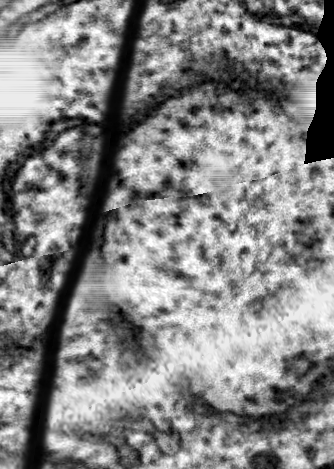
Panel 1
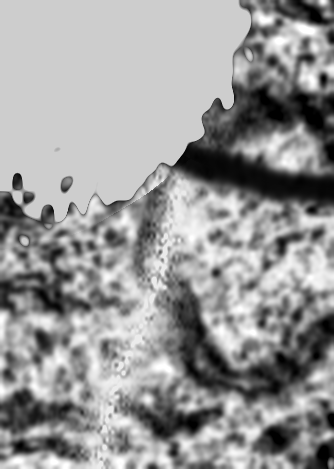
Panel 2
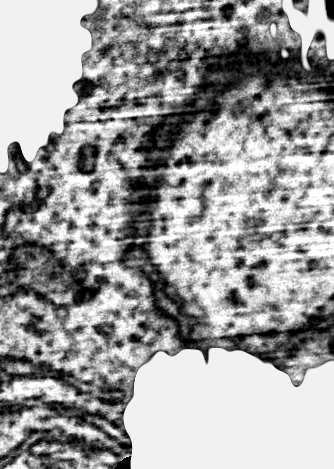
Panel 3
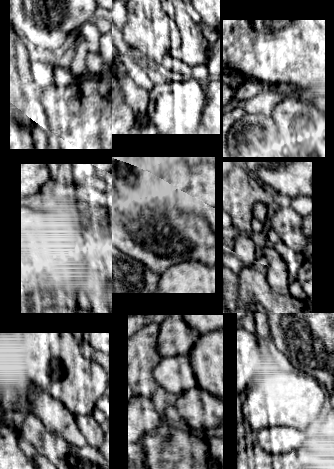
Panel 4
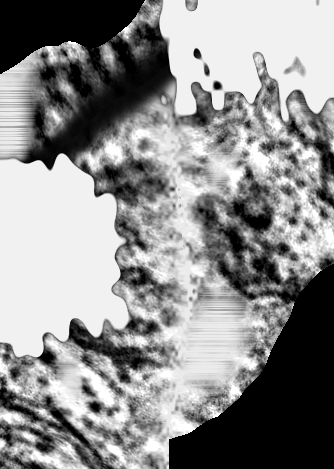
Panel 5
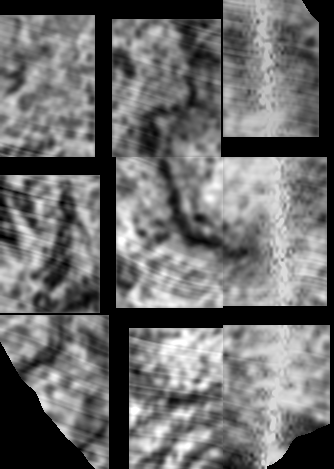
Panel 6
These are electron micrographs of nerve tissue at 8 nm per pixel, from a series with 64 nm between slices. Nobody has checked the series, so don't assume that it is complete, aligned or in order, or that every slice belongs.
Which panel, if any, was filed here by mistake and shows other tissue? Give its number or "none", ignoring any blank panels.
4

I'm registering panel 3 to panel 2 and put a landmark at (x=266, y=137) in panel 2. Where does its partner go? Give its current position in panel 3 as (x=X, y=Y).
(x=271, y=69)

